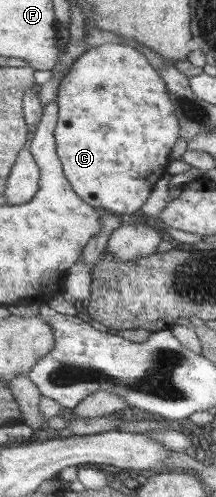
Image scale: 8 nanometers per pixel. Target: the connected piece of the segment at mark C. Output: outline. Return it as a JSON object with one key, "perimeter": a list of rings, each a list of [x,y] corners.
{"perimeter":[[[105,43],[101,46],[89,49],[83,56],[80,56],[75,64],[71,66],[69,72],[64,76],[58,90],[58,105],[60,106],[59,123],[55,130],[55,139],[58,143],[58,156],[60,157],[66,177],[71,182],[71,187],[87,205],[94,206],[96,209],[103,208],[116,213],[124,218],[140,212],[143,205],[149,201],[153,190],[156,188],[164,175],[171,161],[171,150],[179,142],[181,124],[179,115],[176,112],[174,100],[171,98],[167,88],[166,80],[159,76],[159,72],[151,66],[151,61],[139,50],[124,44]]]}

